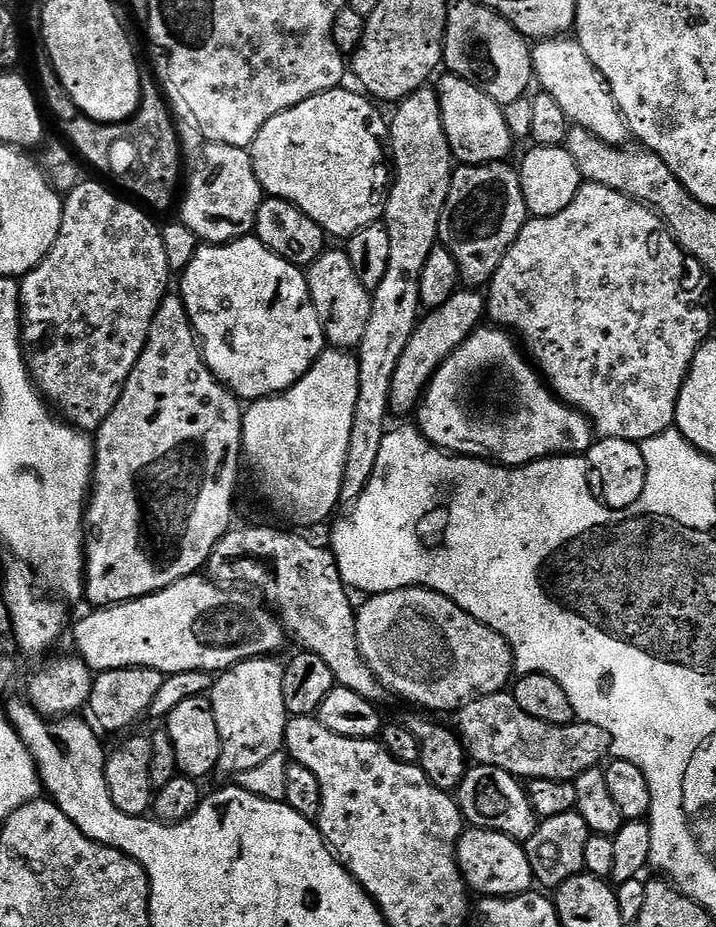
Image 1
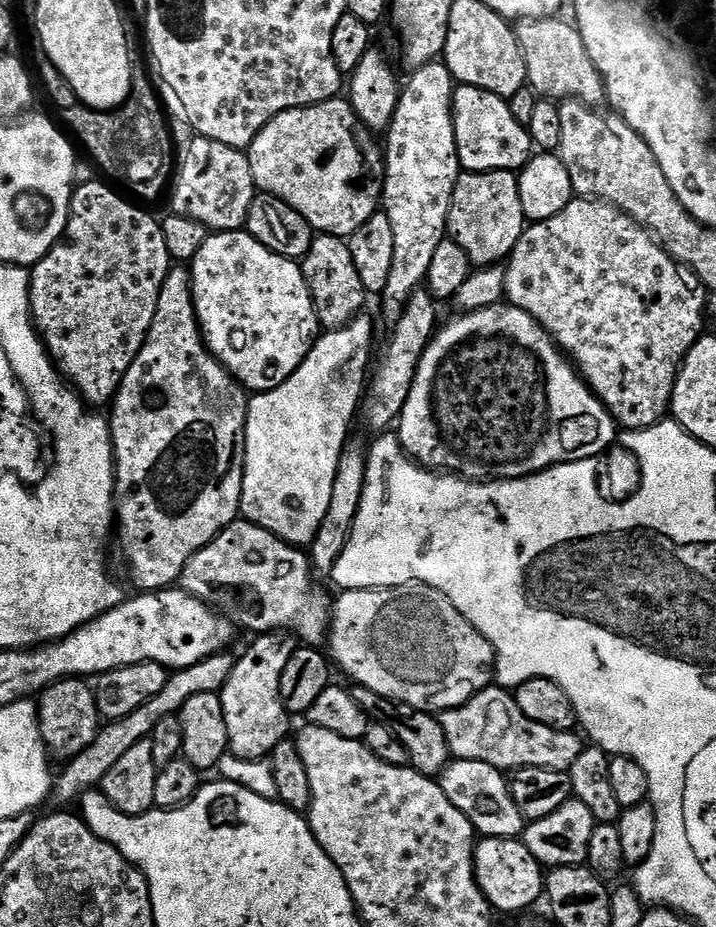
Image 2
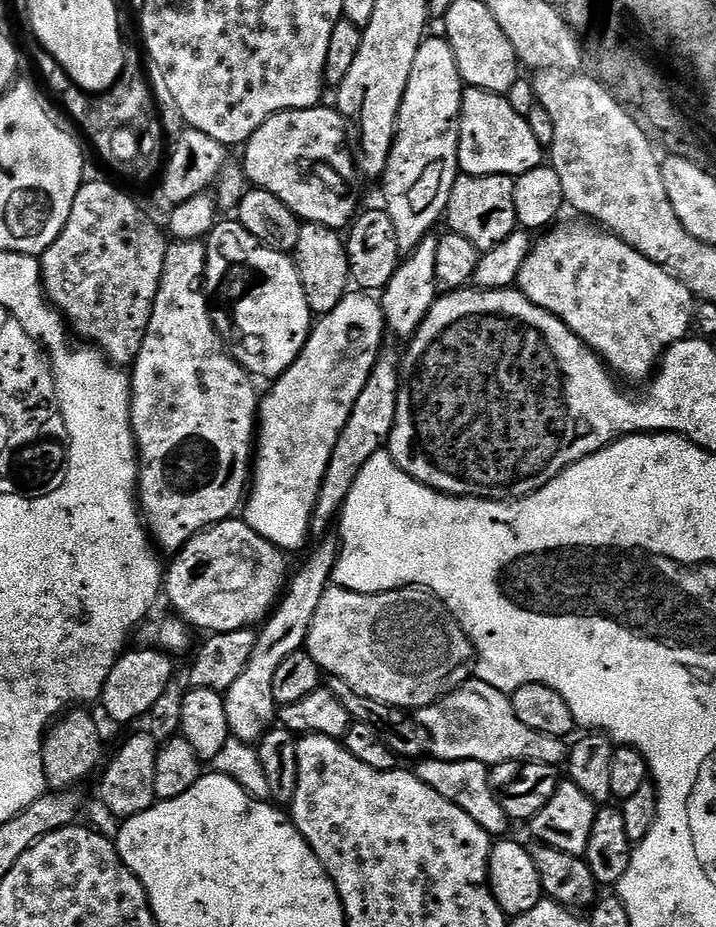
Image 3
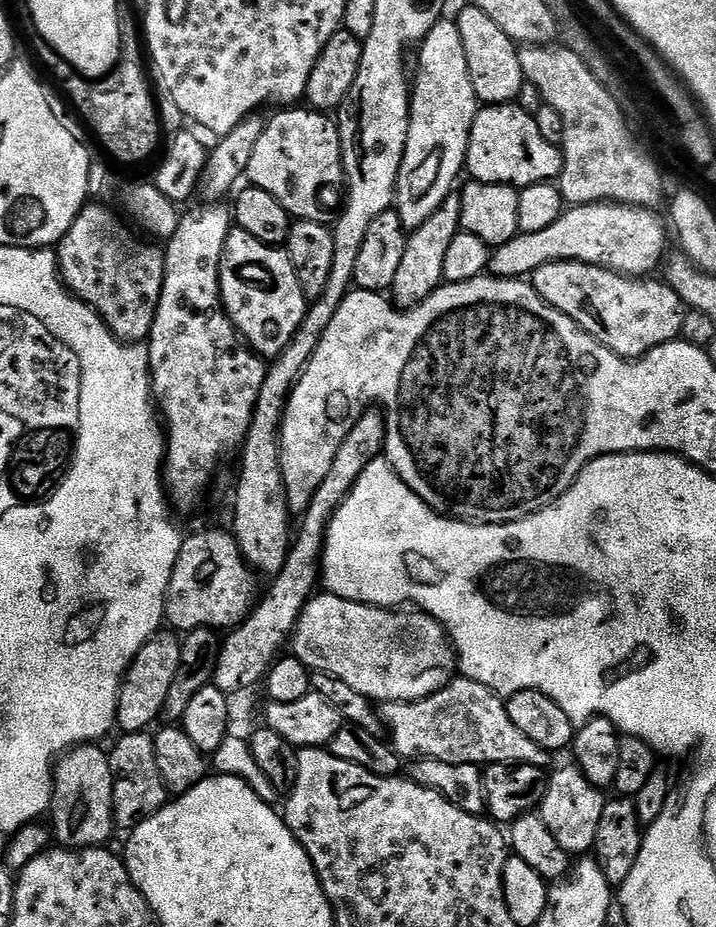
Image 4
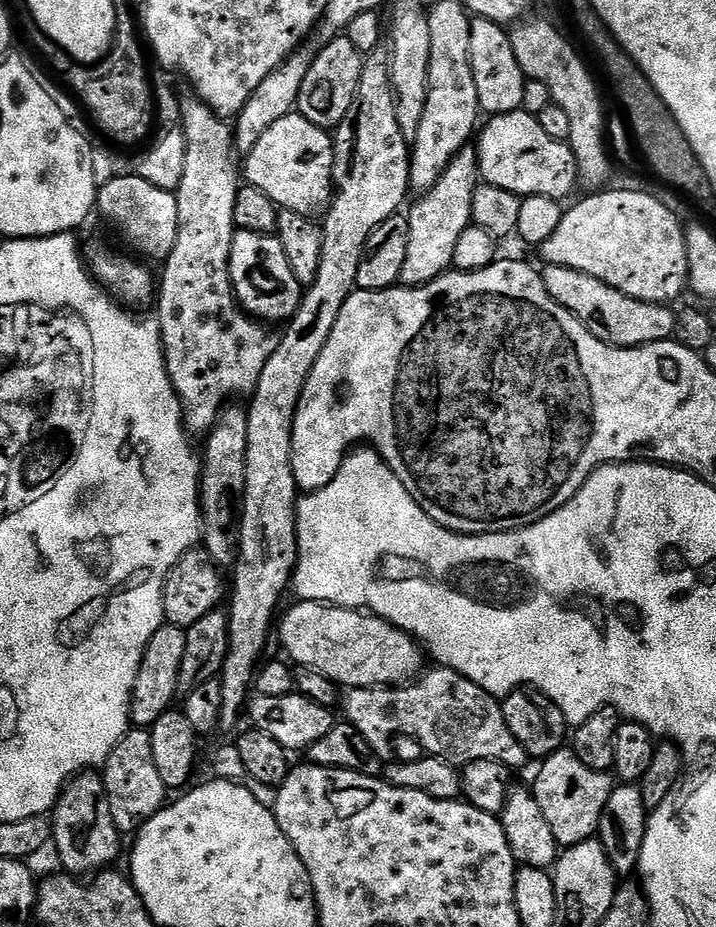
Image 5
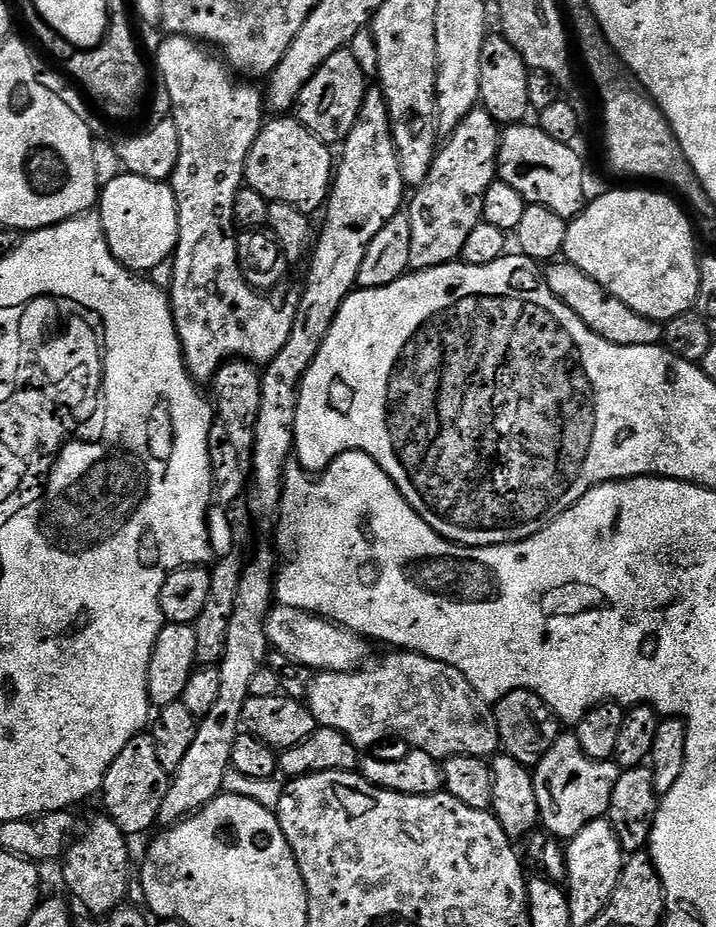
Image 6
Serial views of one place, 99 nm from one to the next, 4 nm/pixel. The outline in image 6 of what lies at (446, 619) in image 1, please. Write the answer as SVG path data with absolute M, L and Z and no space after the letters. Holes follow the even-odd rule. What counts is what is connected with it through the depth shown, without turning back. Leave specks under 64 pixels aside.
M285 604L273 607L266 618L266 634L269 645L276 648L285 657L285 661L293 664L301 664L321 672L354 672L357 671L369 659L369 641L352 632L348 628L342 628L331 620L324 619L311 612L304 612L301 608L291 608Z

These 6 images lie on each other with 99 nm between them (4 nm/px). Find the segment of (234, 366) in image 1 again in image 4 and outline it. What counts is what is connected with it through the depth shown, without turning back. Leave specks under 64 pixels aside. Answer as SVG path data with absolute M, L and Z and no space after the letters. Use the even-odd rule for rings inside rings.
M233 227L228 233L222 258L220 259L220 300L224 304L224 313L232 319L236 331L244 338L245 344L261 358L275 358L286 350L290 338L300 329L310 301L302 294L298 274L290 262L283 247L263 244L258 238L246 234L246 230Z

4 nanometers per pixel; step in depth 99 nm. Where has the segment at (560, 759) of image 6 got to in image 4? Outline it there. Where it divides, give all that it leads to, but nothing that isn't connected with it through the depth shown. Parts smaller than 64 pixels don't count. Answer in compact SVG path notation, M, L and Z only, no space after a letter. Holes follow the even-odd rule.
M569 766L554 771L548 777L548 789L538 809L538 815L546 822L550 834L569 854L588 854L595 849L598 838L598 821L602 818L602 810L606 796L599 788L580 773L579 768Z

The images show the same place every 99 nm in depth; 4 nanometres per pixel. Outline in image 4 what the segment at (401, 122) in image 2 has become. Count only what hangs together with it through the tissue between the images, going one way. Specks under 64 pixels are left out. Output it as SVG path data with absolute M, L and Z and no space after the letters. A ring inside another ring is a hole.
M442 18L426 34L426 38L418 45L420 61L414 72L414 87L410 92L408 110L408 133L406 134L406 150L402 154L402 166L398 170L396 183L396 199L394 211L402 218L405 229L411 230L422 226L448 196L453 195L456 179L465 171L468 158L470 130L474 126L474 118L478 111L478 101L474 82L470 78L470 66L466 66L466 50L462 50L462 34L458 34L455 19Z

